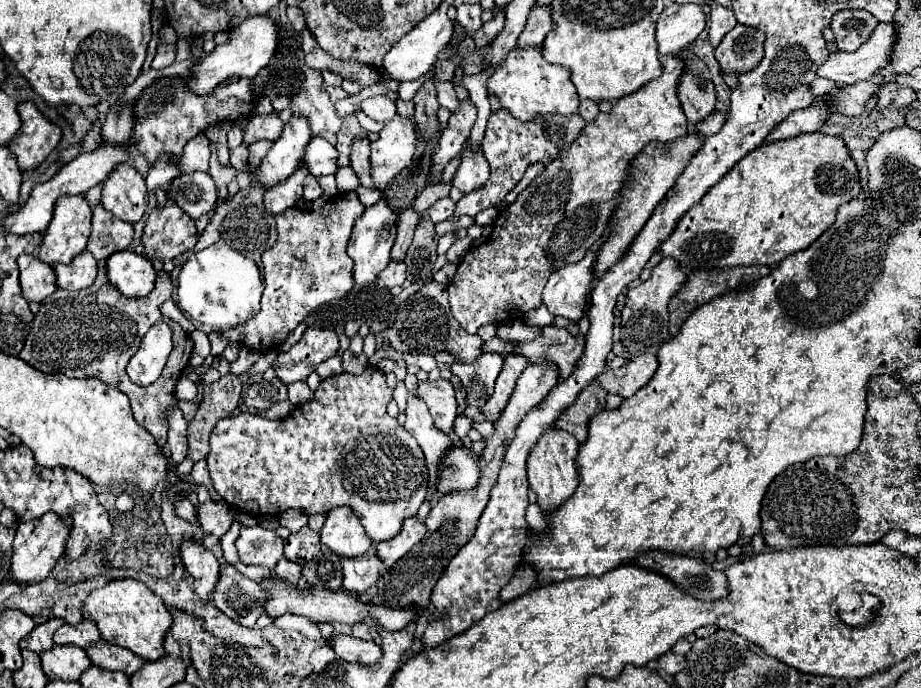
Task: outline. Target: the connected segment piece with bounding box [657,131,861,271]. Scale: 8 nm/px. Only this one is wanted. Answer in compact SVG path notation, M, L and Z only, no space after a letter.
M815 131L775 143L765 143L733 165L729 173L723 175L721 181L715 183L711 191L705 193L705 197L683 215L683 219L679 219L673 233L657 249L661 251L661 257L675 259L685 271L727 265L777 265L783 257L811 245L831 225L831 221L835 221L835 207L843 205L859 191L861 183L857 167L839 137L829 137L821 131Z

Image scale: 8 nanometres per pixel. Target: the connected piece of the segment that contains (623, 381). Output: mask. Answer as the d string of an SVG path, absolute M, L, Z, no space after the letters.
M643 353L643 355L631 357L629 363L623 365L621 369L601 373L595 379L595 383L607 393L631 397L635 391L639 391L651 381L655 371L657 371L657 355Z

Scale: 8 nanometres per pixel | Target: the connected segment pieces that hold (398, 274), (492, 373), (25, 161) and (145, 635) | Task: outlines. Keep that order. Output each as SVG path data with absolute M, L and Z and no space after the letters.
M391 261L387 265L387 269L383 269L383 273L379 273L379 281L385 285L385 287L397 287L397 285L403 285L405 283L405 263L403 261Z
M485 353L485 357L479 357L479 361L471 365L453 363L451 371L453 375L459 377L467 393L467 403L483 407L493 393L493 385L501 367L503 367L503 357L499 353Z
M19 103L17 113L21 117L21 129L11 139L9 149L15 153L19 169L31 171L39 167L57 147L61 129L47 121L33 103Z
M115 579L93 591L83 603L83 617L97 623L103 639L111 645L123 645L143 661L157 661L165 655L163 641L173 625L173 617L161 597L149 591L141 581Z

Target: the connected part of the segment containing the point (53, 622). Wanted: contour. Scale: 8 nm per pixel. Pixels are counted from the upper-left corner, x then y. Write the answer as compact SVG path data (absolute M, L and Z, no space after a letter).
M49 619L41 625L37 625L29 637L25 639L25 647L33 653L43 653L47 649L53 647L53 633L63 625L65 621L57 621L57 619Z

